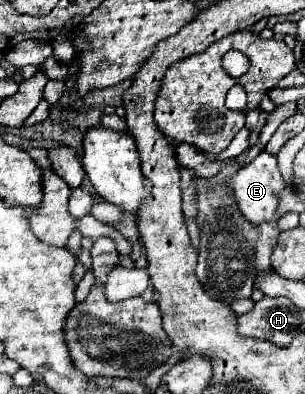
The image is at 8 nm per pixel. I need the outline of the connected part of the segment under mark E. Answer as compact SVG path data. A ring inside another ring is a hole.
M262 150L254 162L250 162L248 166L240 168L232 178L230 178L230 192L240 208L240 212L252 222L252 224L260 224L260 222L268 222L268 218L272 218L272 214L276 212L278 206L278 196L284 188L284 180L282 174L278 170L276 164L276 154L270 154L266 150Z

